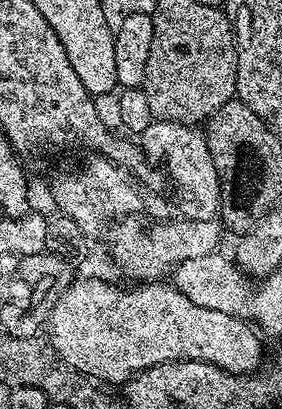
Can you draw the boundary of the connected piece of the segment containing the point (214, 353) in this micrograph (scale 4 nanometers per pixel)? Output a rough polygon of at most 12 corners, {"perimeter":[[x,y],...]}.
{"perimeter":[[72,279],[45,325],[122,385],[173,360],[260,371],[260,333],[174,283]]}

